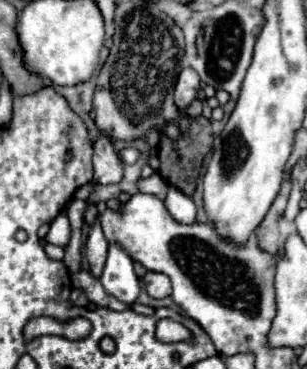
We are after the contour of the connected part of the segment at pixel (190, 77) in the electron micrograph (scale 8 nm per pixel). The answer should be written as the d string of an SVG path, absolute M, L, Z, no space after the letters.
M183 69L175 85L175 105L185 111L197 99L197 91L199 91L199 75L193 69Z

